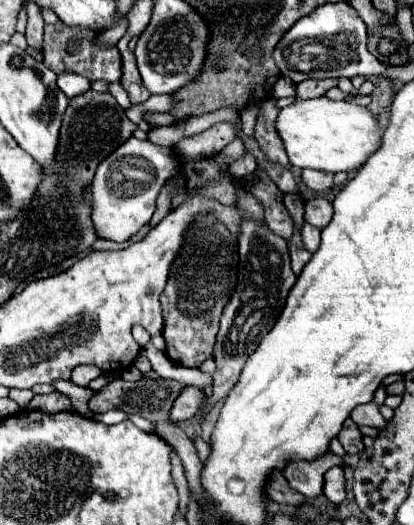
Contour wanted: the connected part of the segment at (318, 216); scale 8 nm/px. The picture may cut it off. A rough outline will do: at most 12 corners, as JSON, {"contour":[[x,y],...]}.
{"contour":[[323,197],[305,203],[305,221],[323,229],[333,205]]}

